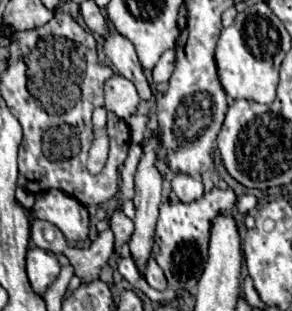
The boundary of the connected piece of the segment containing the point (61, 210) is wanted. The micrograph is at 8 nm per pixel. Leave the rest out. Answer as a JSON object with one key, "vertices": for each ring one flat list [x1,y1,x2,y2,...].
{"vertices":[[58,189,44,191,36,195,36,203,32,207,32,215,36,219,50,221,56,225,68,241,84,241,90,233,90,217,84,205,80,205,74,197,60,193]]}

